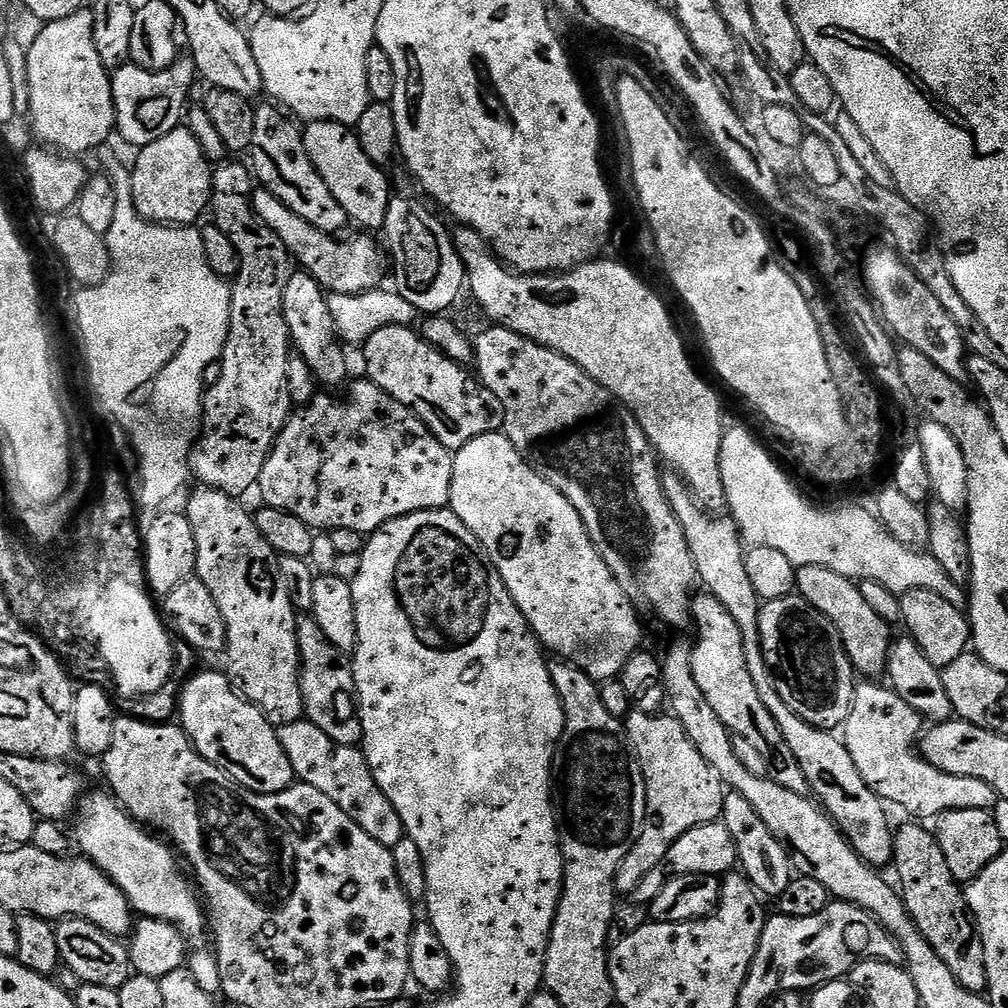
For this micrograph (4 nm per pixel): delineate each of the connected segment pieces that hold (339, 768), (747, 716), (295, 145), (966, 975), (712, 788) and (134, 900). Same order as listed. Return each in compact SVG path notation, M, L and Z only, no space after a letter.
M307 718L279 725L276 733L278 742L282 742L282 750L286 750L286 758L290 758L292 775L299 783L314 786L314 790L326 794L326 798L333 800L338 810L362 826L374 842L391 849L405 839L404 823L398 810L394 810L386 794L382 794L378 782L374 782L372 768L357 745L334 742L334 738L318 730L318 726L311 724Z
M711 594L693 595L692 597L692 619L691 623L696 624L696 646L691 649L692 669L694 678L698 682L702 694L710 702L710 706L717 712L718 718L728 727L733 736L746 738L746 742L751 742L754 747L762 753L762 758L766 758L773 780L778 782L778 786L786 786L786 790L794 790L794 794L808 796L810 789L806 782L806 774L802 774L802 766L798 766L798 758L794 758L794 753L790 751L790 746L786 746L786 738L782 738L782 730L778 730L778 722L766 710L762 698L758 698L758 689L754 686L754 678L750 678L750 670L746 670L746 650L742 646L742 630L734 618L730 618L730 610L718 602L718 598Z
M268 104L259 105L254 114L254 142L250 157L252 156L251 167L254 169L255 179L260 179L259 183L270 194L277 196L287 208L294 210L298 218L306 218L310 226L323 232L343 233L343 228L350 224L348 215L346 210L342 210L342 206L338 206L338 201L334 199L334 194L330 194L326 182L322 182L322 174L314 170L310 154L306 154L301 125L279 107Z
M908 822L895 829L894 850L892 858L896 876L900 879L898 891L904 897L904 905L916 929L934 946L934 954L946 962L950 974L958 978L962 986L971 992L981 994L988 991L986 978L986 958L980 937L980 929L976 927L972 913L968 911L965 889L961 881L950 874L950 866L946 866L946 854L942 854L942 846L938 846L935 831L928 832L923 823Z
M633 710L626 717L626 731L628 743L634 749L635 763L644 775L648 803L648 819L644 822L642 834L638 834L634 846L630 846L630 854L622 858L622 866L616 875L617 889L621 893L631 894L638 886L638 882L642 882L642 877L650 870L654 870L654 866L663 862L666 850L670 850L670 846L674 846L674 842L678 842L682 834L703 824L717 823L721 819L726 786L720 781L720 775L706 762L706 758L698 754L694 742L690 742L686 730L682 730L682 722L678 722L675 716L671 714L651 716L648 712Z
M107 791L104 792L85 795L75 809L74 840L80 843L84 851L81 853L102 869L119 886L122 894L126 894L133 913L170 922L186 938L200 936L203 932L205 935L205 909L177 853L159 835L136 823Z

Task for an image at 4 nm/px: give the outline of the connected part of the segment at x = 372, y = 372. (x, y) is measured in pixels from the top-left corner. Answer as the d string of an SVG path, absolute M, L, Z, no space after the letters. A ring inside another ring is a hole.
M395 324L382 330L374 330L374 334L370 334L370 338L362 345L364 364L368 367L367 379L398 402L402 402L402 406L412 409L412 413L440 439L442 446L449 450L458 450L487 432L501 431L504 426L502 402L498 402L498 398L494 398L489 388L484 387L467 367L446 358L438 349L428 344L419 331L412 331L416 330L403 324Z

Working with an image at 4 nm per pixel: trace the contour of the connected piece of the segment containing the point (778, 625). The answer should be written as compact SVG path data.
M793 594L787 596L786 598L778 598L777 600L767 601L767 603L761 607L760 639L764 645L764 656L768 659L768 665L774 670L776 689L780 692L782 702L786 702L786 706L790 706L790 710L794 710L794 714L798 714L798 718L802 718L806 722L810 722L813 726L815 726L815 728L826 728L829 730L839 729L852 709L852 699L856 696L858 676L853 669L850 658L846 654L846 646L842 642L842 638L838 634L838 630L834 626L834 622L830 622L830 618L826 618L826 614L822 614L822 610L818 610L814 606L810 606L810 602L806 602L803 596Z

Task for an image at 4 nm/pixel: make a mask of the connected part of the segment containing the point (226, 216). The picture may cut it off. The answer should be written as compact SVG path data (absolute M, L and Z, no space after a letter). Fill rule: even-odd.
M217 163L212 173L210 212L216 215L216 228L222 230L222 234L226 234L226 238L236 248L238 263L236 275L231 281L232 305L228 337L218 361L220 377L217 378L216 385L213 388L211 385L204 393L202 427L194 445L190 468L195 479L196 476L200 479L197 481L201 485L217 488L228 496L240 498L243 497L243 492L248 492L251 488L253 491L259 485L262 466L266 466L268 455L293 411L294 401L288 389L288 361L293 359L294 349L292 335L288 332L286 318L282 314L282 294L290 275L290 257L284 251L282 238L273 236L252 208L250 197L254 184L250 179L249 169L244 169L240 164L228 163Z

